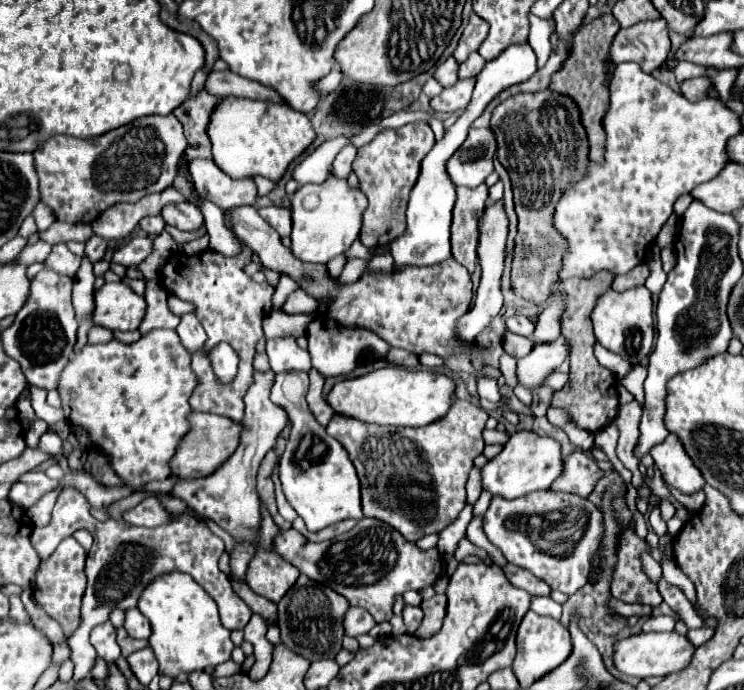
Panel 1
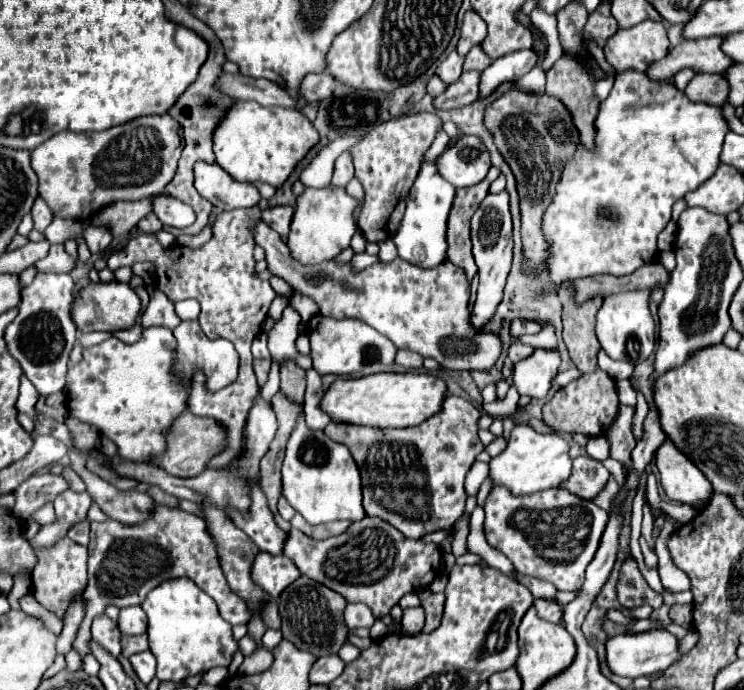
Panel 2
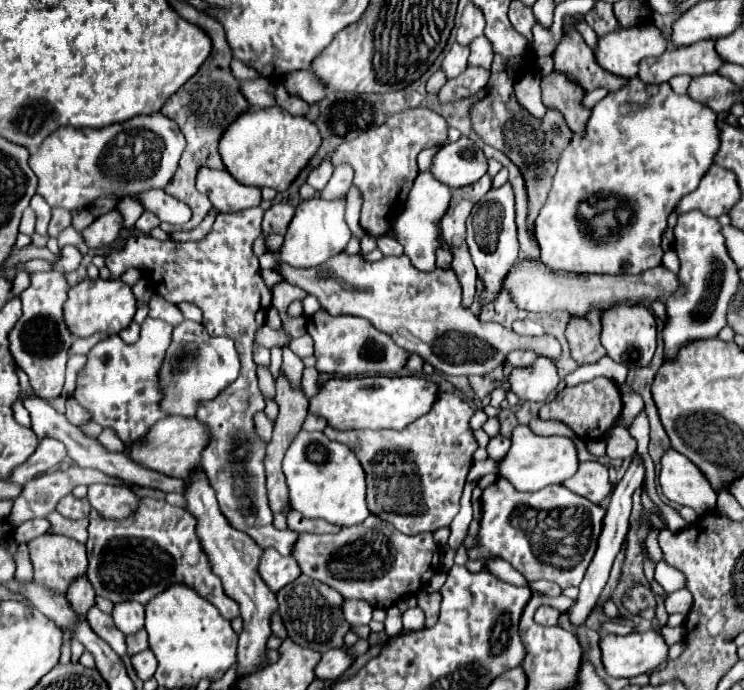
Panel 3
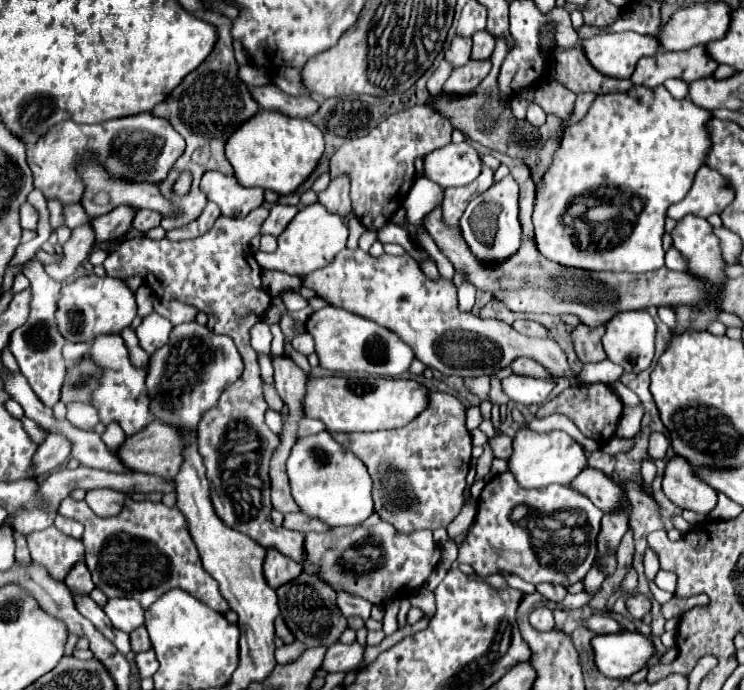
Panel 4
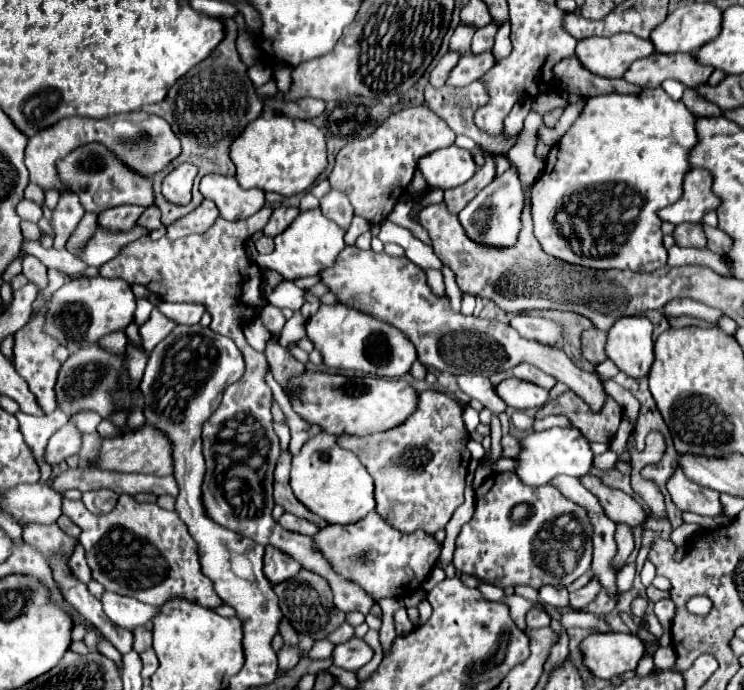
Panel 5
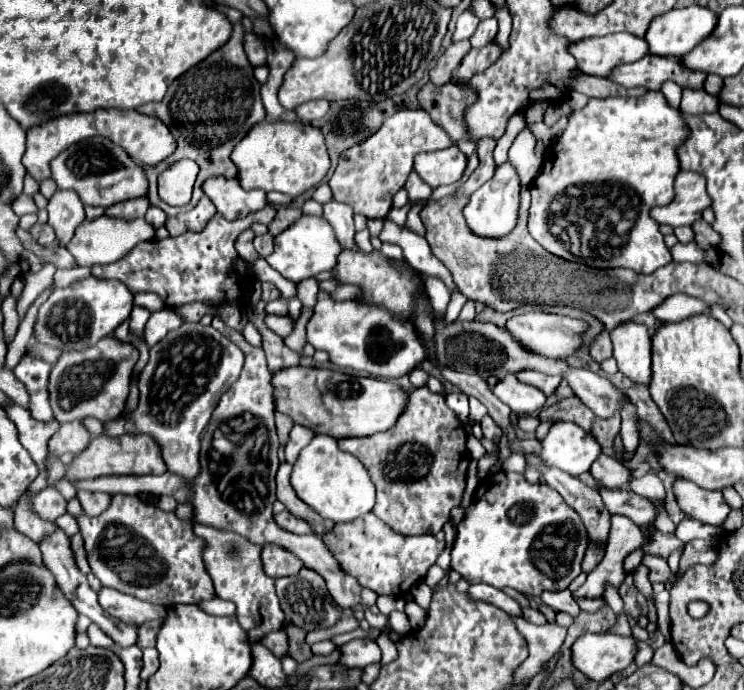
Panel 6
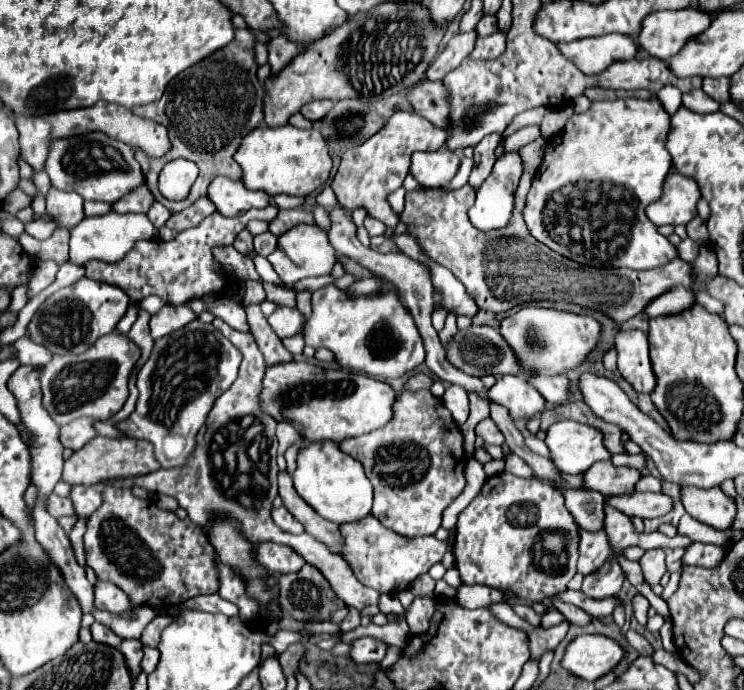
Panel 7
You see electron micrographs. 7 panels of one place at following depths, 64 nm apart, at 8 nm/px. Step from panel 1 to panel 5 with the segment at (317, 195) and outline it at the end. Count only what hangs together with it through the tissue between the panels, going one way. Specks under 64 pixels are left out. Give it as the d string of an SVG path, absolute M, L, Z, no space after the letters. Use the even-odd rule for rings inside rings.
M320 208L318 210L308 210L302 212L294 222L292 228L286 228L280 236L274 238L274 252L266 256L258 256L258 264L266 266L274 272L278 272L286 280L296 280L304 276L314 276L326 268L330 268L336 260L336 256L344 250L344 232L332 220L322 216Z

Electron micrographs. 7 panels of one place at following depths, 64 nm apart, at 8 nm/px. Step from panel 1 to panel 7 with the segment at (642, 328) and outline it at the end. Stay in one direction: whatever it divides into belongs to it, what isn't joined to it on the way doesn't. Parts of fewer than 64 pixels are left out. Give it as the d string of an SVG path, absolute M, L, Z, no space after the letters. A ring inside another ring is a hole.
M640 330L618 332L618 372L640 394L652 394L656 388L656 374L648 356L648 340Z

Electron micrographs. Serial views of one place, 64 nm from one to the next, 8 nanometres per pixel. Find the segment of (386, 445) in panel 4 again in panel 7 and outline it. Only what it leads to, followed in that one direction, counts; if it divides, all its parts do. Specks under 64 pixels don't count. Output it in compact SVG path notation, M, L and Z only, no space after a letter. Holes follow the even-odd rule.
M430 390L400 392L392 404L392 420L386 426L360 438L342 440L340 450L362 462L374 486L372 516L400 536L434 534L442 524L444 508L466 484L462 434L442 400L434 398Z

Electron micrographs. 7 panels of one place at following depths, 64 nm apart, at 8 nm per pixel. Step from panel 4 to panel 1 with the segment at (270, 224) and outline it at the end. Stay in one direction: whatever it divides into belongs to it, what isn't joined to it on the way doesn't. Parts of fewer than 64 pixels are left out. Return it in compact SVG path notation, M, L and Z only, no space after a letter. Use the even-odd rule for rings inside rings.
M266 206L266 208L260 208L258 212L282 238L290 236L290 226L292 226L292 212L290 212L290 208Z

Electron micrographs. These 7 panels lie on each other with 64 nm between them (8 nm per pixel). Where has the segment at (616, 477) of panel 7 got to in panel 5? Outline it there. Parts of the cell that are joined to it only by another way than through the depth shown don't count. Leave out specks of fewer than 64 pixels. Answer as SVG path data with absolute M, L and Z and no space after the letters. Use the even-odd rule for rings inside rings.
M608 450L608 452L604 452L604 454L600 454L600 456L594 458L594 468L600 470L600 472L616 470L616 460L618 460L618 456Z

